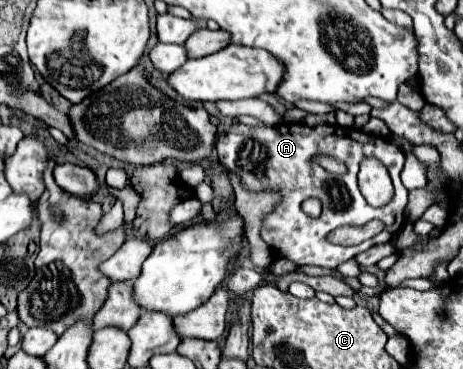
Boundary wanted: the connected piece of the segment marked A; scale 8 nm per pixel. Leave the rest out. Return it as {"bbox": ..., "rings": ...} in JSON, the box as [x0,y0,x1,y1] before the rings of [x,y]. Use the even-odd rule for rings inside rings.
{"bbox":[216,124,409,268],"rings":[[[232,124],[232,126],[228,126],[218,136],[218,140],[216,140],[216,152],[218,152],[220,160],[232,172],[236,172],[250,190],[264,190],[264,188],[276,190],[278,188],[278,192],[282,194],[282,204],[266,218],[264,228],[262,228],[262,238],[264,238],[264,242],[274,252],[284,254],[286,258],[290,258],[298,266],[308,264],[308,266],[320,266],[320,268],[338,268],[342,262],[346,262],[350,258],[356,258],[360,252],[368,250],[370,246],[392,242],[392,238],[396,236],[396,232],[402,228],[402,224],[405,222],[405,208],[409,198],[408,190],[400,182],[400,172],[402,172],[402,166],[404,166],[404,152],[398,146],[394,146],[390,140],[384,140],[382,136],[366,134],[366,132],[356,130],[356,128],[344,128],[342,130],[340,126],[330,126],[330,124],[322,124],[322,126],[314,126],[314,128],[310,128],[306,124],[292,124],[292,126],[256,126],[256,128],[244,126],[244,124]],[[318,156],[336,158],[348,170],[344,174],[332,174],[332,172],[324,170],[316,162]],[[362,158],[378,158],[388,168],[390,178],[394,182],[394,198],[386,206],[372,208],[362,198],[362,194],[358,190],[358,182],[356,182],[356,174],[358,174],[358,166],[360,166]],[[308,198],[318,198],[322,202],[322,214],[318,218],[312,218],[312,216],[308,216],[302,210],[302,202],[308,200]],[[372,218],[378,218],[378,220],[384,222],[384,230],[378,236],[374,236],[372,240],[366,240],[364,244],[358,244],[358,246],[352,246],[352,248],[338,246],[338,244],[334,244],[334,242],[328,240],[328,234],[334,228],[340,228],[340,226],[364,226]]]}

